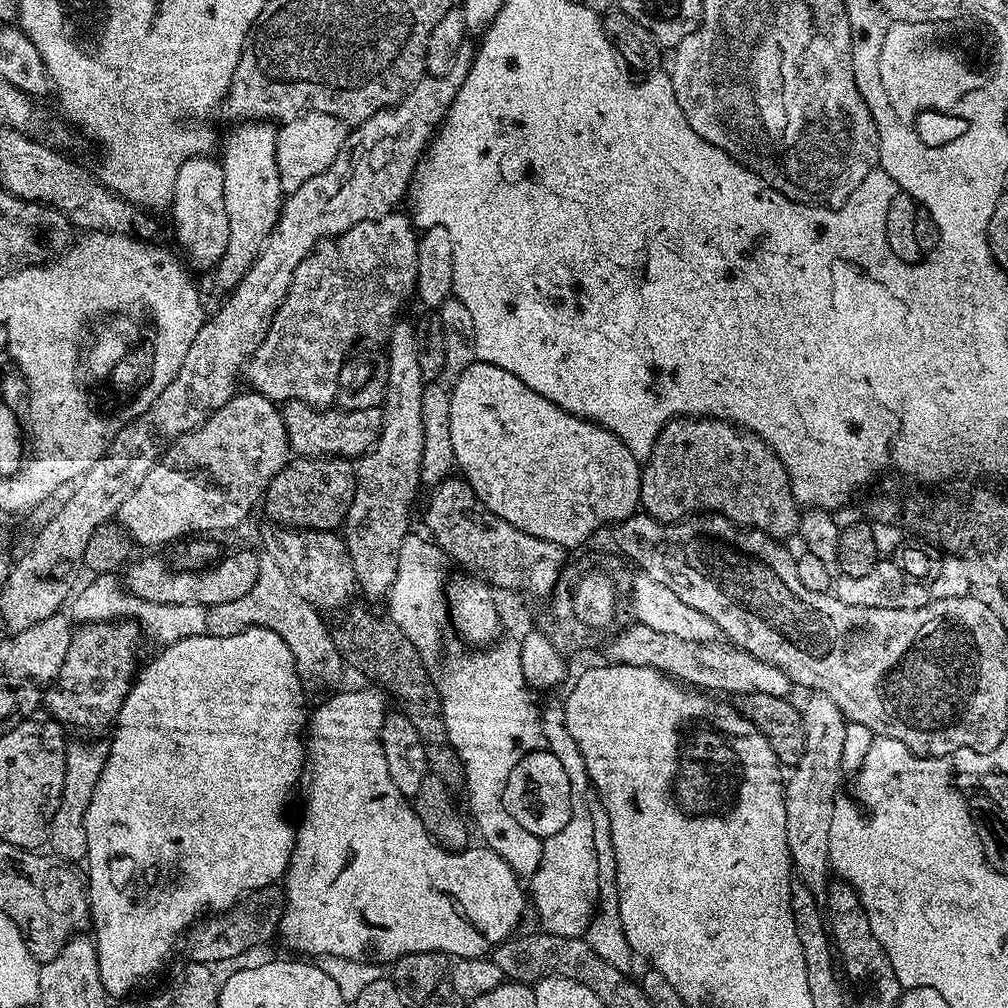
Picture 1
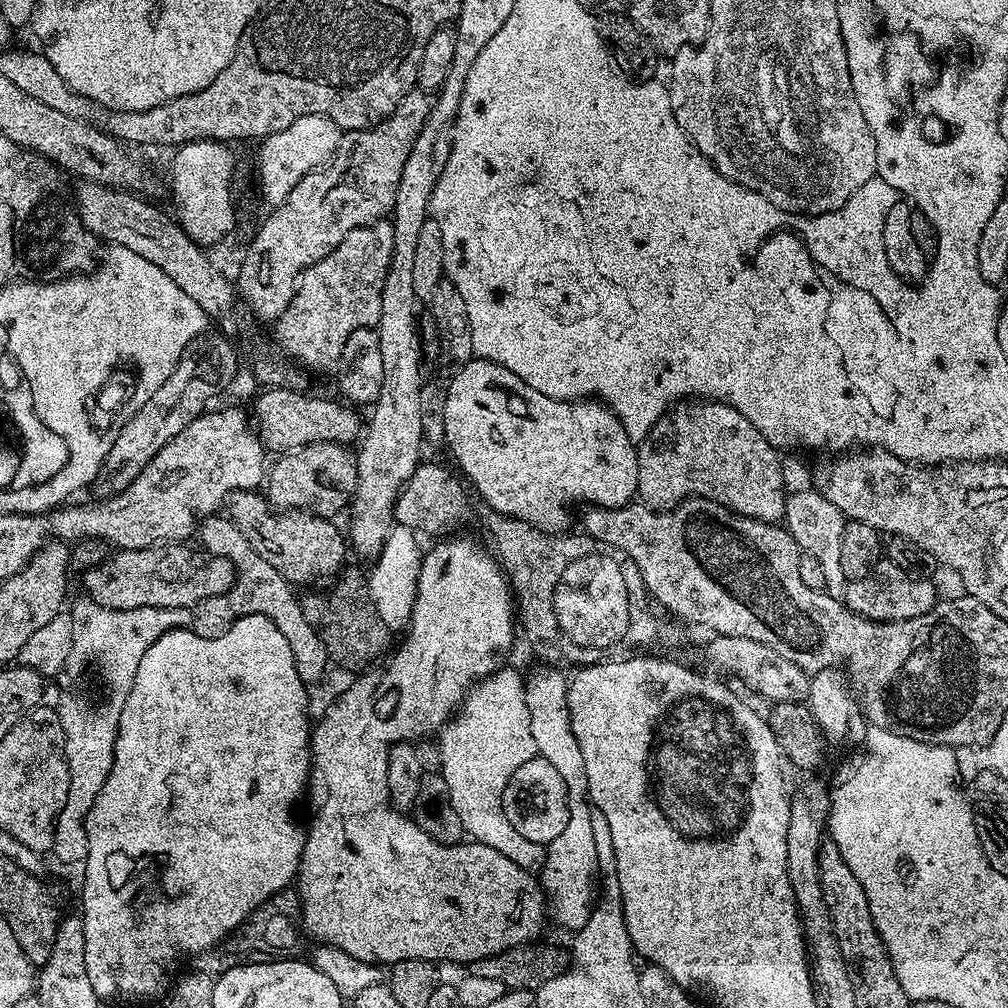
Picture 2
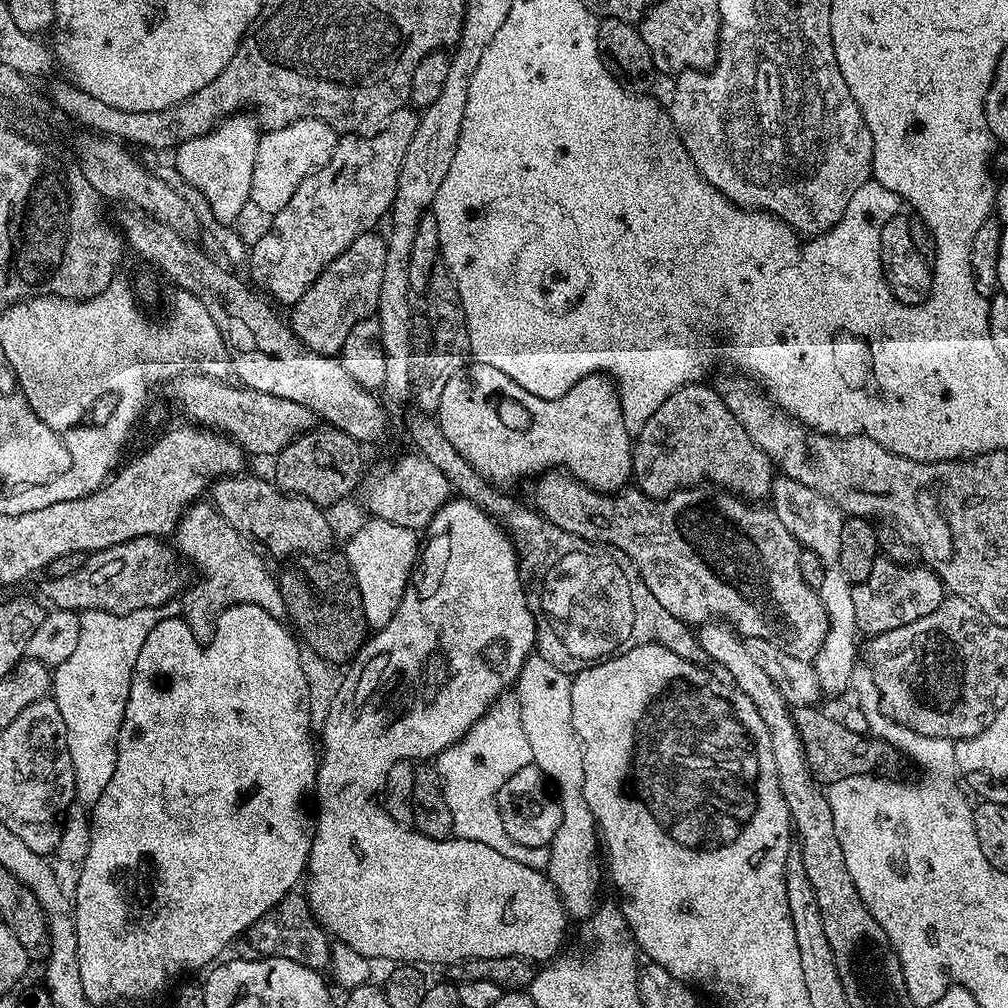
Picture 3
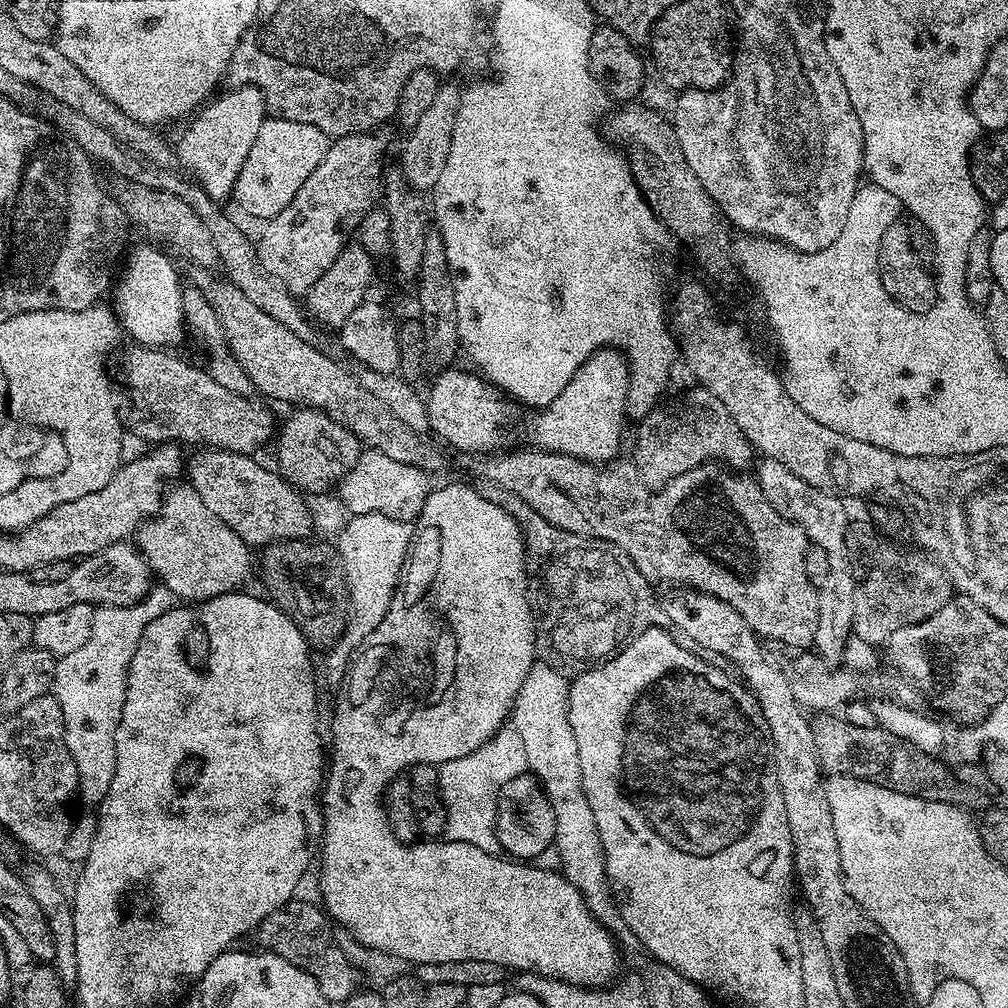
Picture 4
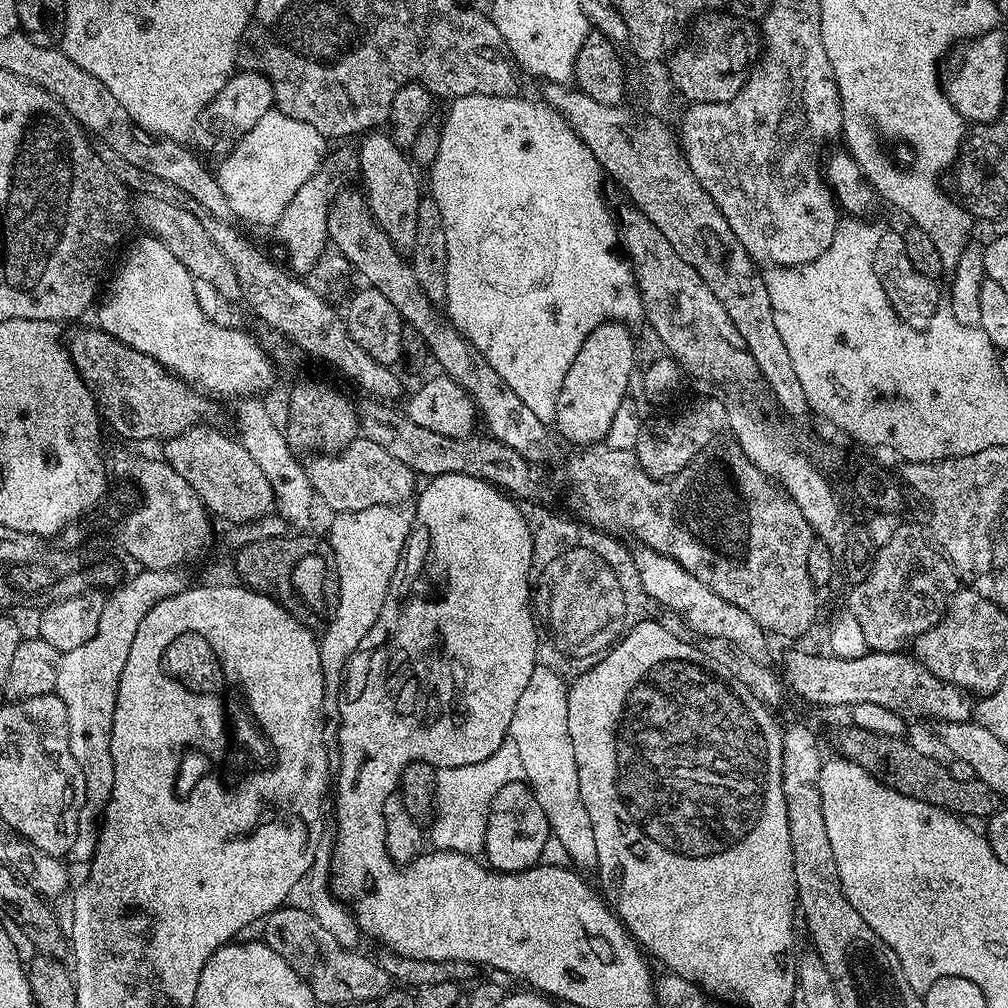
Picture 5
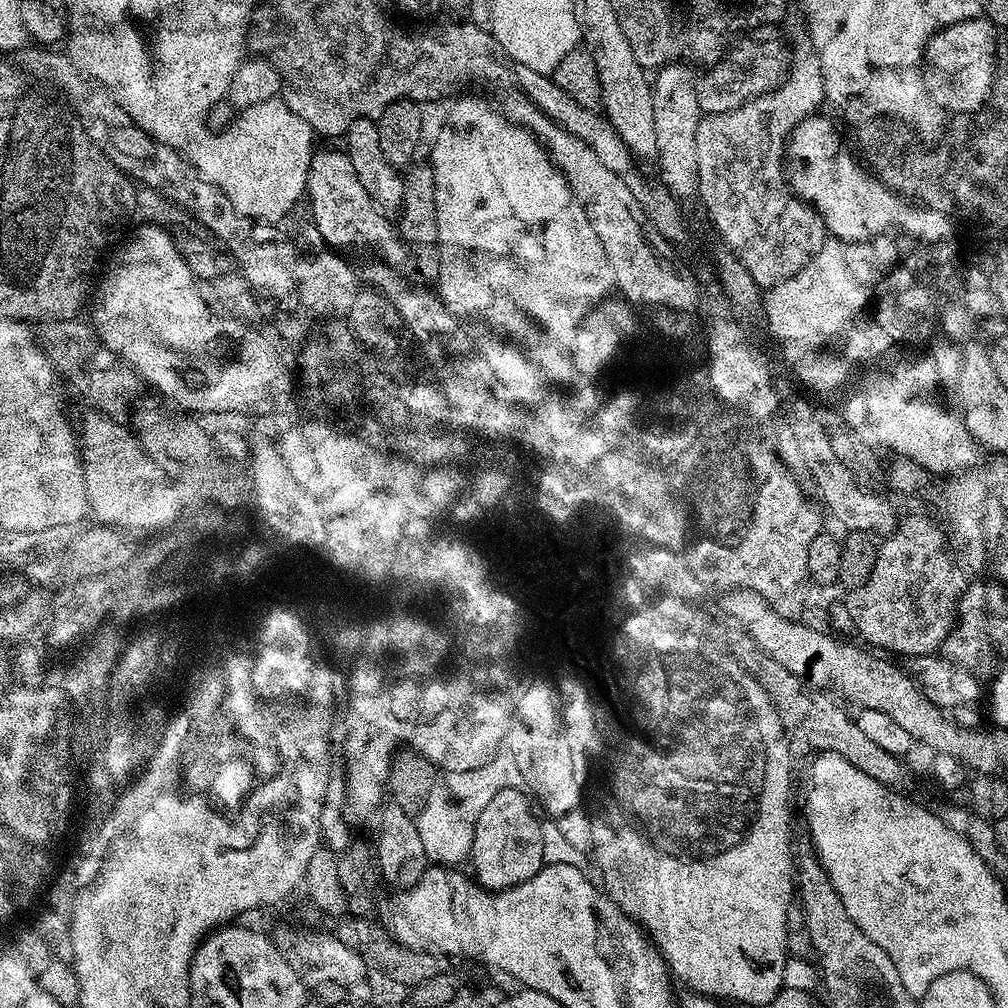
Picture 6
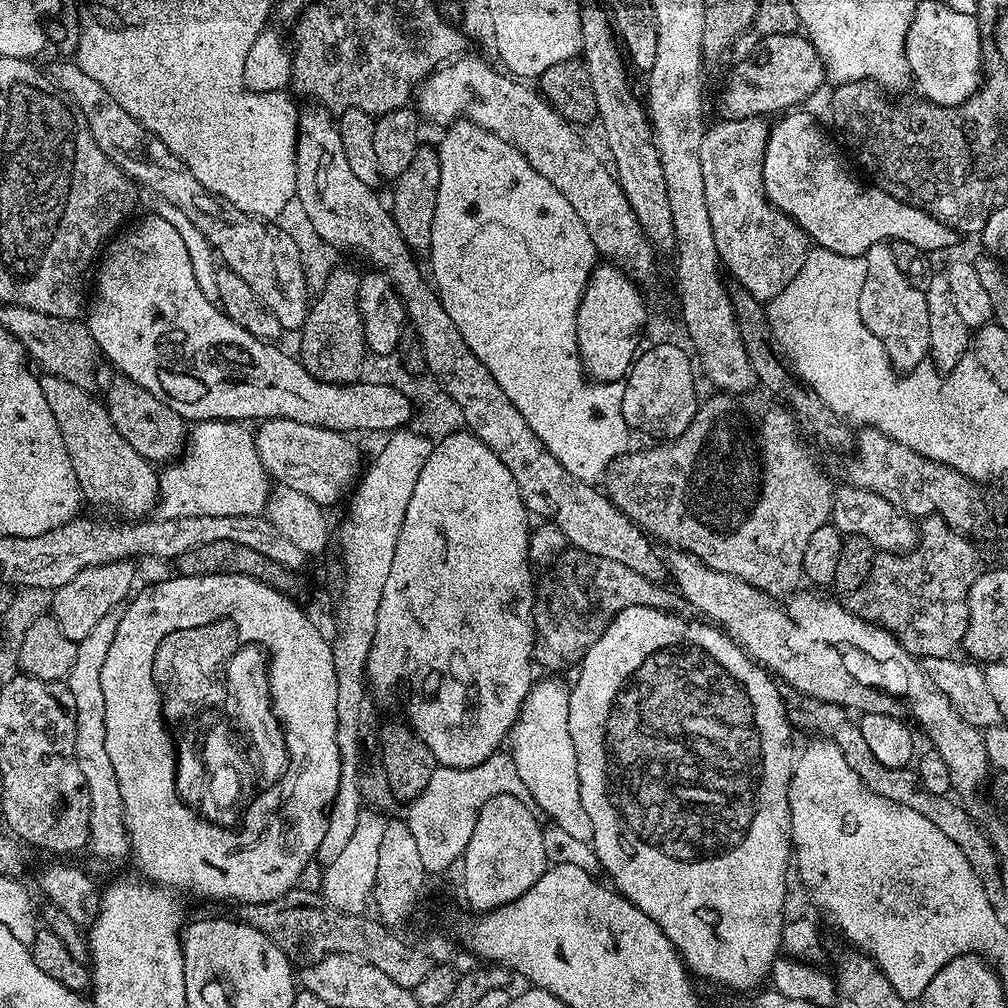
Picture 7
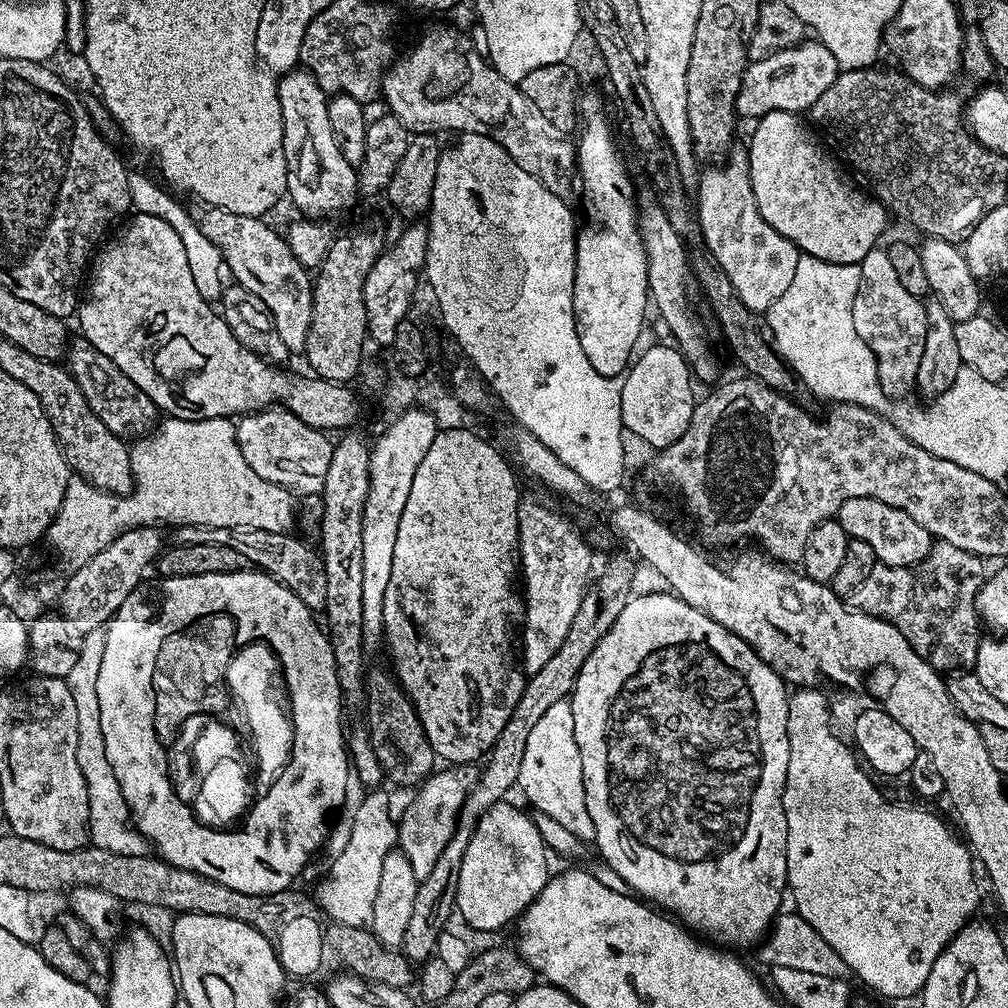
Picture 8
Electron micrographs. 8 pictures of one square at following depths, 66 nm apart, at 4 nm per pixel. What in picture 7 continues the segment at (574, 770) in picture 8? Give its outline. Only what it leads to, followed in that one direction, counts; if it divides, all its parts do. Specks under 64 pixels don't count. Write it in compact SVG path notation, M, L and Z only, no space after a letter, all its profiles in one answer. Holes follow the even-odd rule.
M560 678L537 679L516 723L512 725L510 755L516 764L518 778L524 783L523 791L532 795L531 803L541 813L545 812L572 840L591 841L590 814L582 806L582 794L578 782L578 758L570 736L569 685Z

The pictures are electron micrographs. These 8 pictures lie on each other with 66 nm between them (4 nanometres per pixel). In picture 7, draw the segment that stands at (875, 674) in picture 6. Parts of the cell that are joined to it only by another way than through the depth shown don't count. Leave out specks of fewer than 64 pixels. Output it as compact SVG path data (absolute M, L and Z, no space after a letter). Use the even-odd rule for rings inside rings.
M672 550L669 553L666 556L667 571L676 579L675 587L687 603L692 608L696 607L701 612L701 617L727 632L760 667L768 669L773 677L781 681L784 679L790 687L797 688L794 690L799 695L834 703L856 714L873 712L899 718L905 715L905 705L895 695L887 696L886 693L863 684L848 669L843 656L845 653L839 647L824 644L794 630L787 611L781 605L779 608L776 605L779 603L767 592L750 586L736 576L722 574L706 566L689 552Z

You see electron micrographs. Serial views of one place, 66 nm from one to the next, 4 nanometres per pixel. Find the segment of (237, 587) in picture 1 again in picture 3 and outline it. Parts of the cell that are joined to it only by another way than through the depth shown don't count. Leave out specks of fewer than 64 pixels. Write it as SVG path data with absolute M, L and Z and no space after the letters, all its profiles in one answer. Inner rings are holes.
M139 536L130 542L122 542L104 548L100 552L93 552L87 557L85 564L79 567L74 574L57 580L41 579L39 599L53 609L61 608L79 613L109 612L119 616L130 614L134 610L161 608L163 604L175 601L185 587L184 572L180 569L179 562L176 561L177 553L169 545L168 548L155 536Z

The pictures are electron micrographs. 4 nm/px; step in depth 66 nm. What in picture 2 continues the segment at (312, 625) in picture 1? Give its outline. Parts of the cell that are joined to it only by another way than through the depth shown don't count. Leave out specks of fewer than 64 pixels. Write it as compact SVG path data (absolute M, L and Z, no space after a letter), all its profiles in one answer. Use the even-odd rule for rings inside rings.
M220 514L207 517L199 525L199 536L204 543L205 553L225 556L232 562L236 568L236 580L228 592L201 600L191 609L191 631L202 638L218 638L229 632L232 623L240 616L262 614L270 618L270 622L274 622L278 630L282 630L282 638L286 638L286 643L294 653L296 671L304 679L305 685L312 686L312 683L323 674L324 667L330 664L330 657L316 631L306 622L297 593L292 593L295 592L293 585L284 580L282 574L278 574L278 570L274 570L274 566L270 566L270 562L262 558L262 554L256 552L255 546L240 533L238 526L233 524L231 519Z

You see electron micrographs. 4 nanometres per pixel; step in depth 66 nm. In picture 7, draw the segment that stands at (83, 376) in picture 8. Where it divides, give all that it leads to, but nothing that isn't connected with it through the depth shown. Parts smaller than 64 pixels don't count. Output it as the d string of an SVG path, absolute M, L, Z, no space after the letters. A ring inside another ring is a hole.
M123 374L117 375L116 388L108 388L102 395L103 403L110 414L110 422L150 462L164 460L163 462L172 462L181 455L182 449L186 444L186 421L183 416L179 416L170 406L166 406L150 390L138 386L129 376Z

